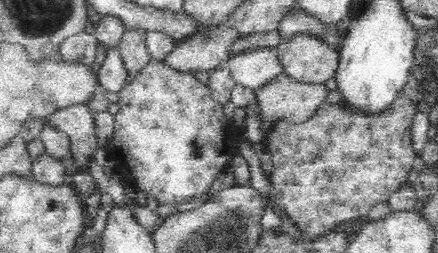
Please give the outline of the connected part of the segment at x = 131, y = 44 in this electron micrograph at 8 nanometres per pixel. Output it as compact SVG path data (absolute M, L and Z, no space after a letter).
M140 28L127 29L118 44L128 75L133 76L133 78L150 58L146 40L146 30Z

